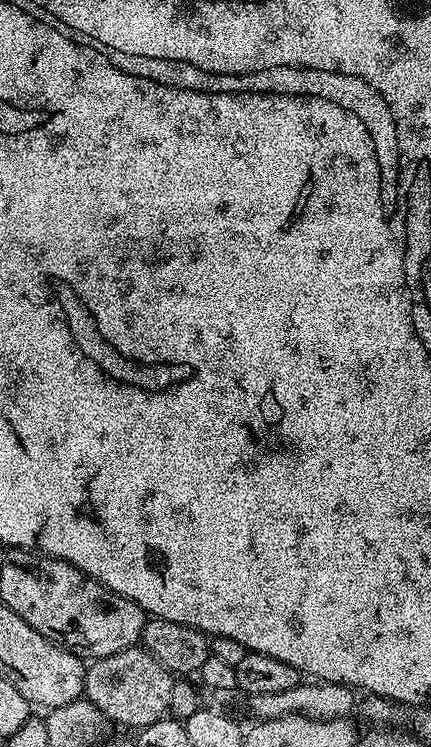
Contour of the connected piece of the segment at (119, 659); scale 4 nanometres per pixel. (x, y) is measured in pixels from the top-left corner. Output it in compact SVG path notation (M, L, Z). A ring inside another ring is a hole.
M143 647L127 648L101 660L92 660L84 673L83 695L113 725L125 724L139 730L165 719L170 706L170 686L174 676Z

